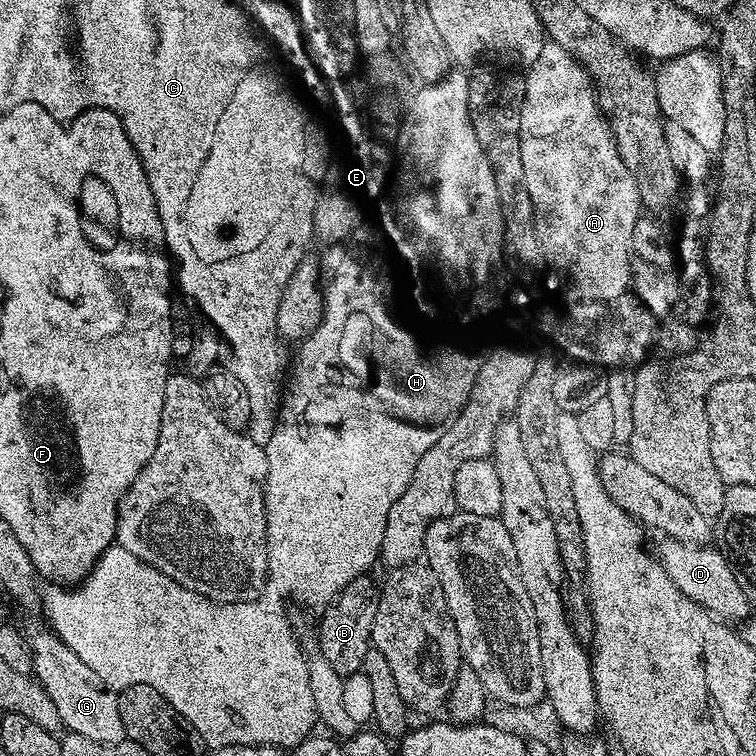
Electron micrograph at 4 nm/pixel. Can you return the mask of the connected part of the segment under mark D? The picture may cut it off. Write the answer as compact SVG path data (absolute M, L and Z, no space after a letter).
M665 539L663 543L660 552L658 551L658 559L673 582L682 590L682 594L686 594L686 598L698 602L713 616L725 622L743 622L748 619L748 599L744 597L742 586L738 586L738 578L719 547L683 544L670 539Z

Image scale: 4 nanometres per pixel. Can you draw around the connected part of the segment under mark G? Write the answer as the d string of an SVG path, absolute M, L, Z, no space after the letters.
M32 624L26 628L28 649L32 651L32 671L35 679L50 694L54 706L58 706L60 723L69 733L90 738L99 744L121 744L126 739L124 723L120 713L120 701L117 693L60 641L60 637L51 627L43 628L40 624Z

